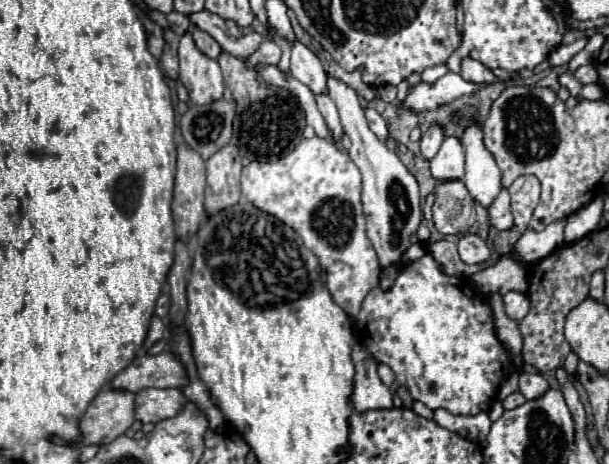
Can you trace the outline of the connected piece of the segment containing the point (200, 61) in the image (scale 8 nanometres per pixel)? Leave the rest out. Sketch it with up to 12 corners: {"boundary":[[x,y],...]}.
{"boundary":[[180,36],[180,82],[194,104],[224,94],[222,70]]}

